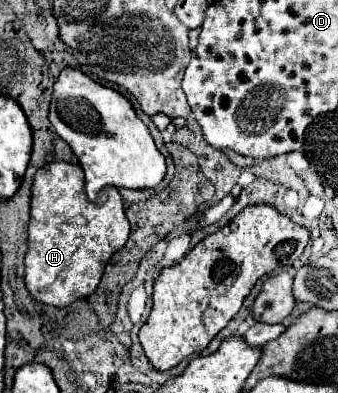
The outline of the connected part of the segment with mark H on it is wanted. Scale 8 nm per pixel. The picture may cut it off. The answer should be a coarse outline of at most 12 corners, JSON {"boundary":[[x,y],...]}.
{"boundary":[[34,174],[26,288],[50,306],[88,298],[130,224],[116,188]]}

